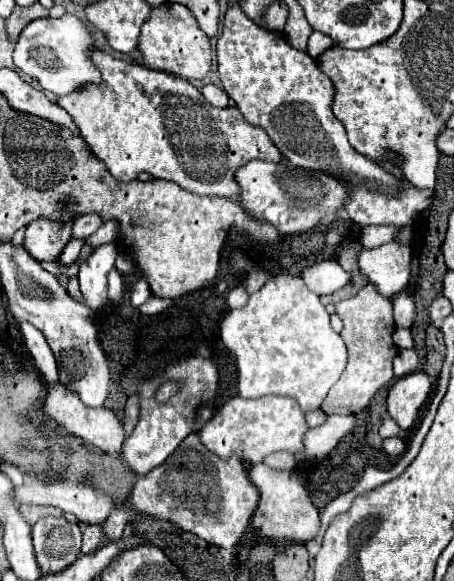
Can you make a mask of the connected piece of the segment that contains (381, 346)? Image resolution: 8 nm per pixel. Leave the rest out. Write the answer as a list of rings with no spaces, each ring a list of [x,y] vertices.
[[[366,284],[358,294],[336,304],[336,314],[340,316],[344,328],[340,332],[348,348],[348,364],[340,380],[330,388],[328,396],[322,402],[326,414],[358,414],[368,408],[372,396],[386,386],[392,378],[392,360],[398,354],[396,344],[392,342],[394,320],[392,320],[392,302],[382,296],[372,284]]]

